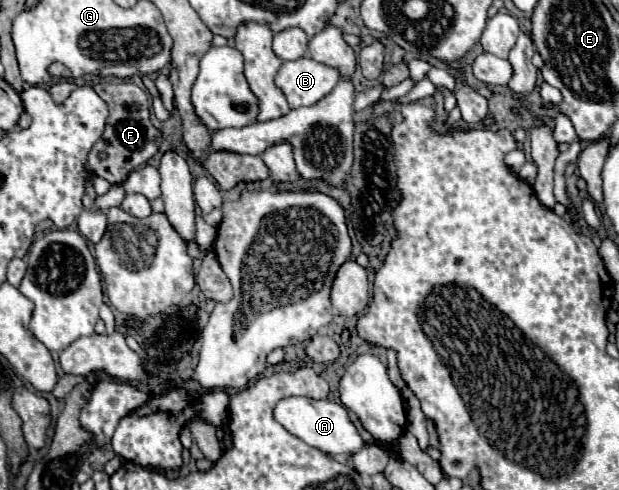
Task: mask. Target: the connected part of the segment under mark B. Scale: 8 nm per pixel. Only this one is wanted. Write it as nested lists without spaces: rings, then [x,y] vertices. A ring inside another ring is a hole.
[[[299,57],[281,65],[275,83],[285,93],[289,107],[295,109],[321,101],[335,89],[339,79],[339,69],[313,61],[311,57]]]

